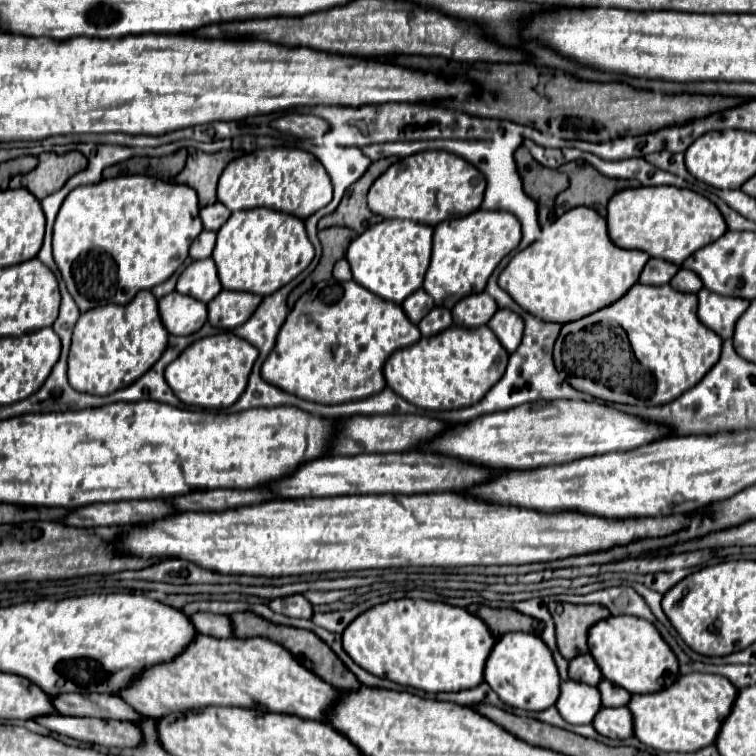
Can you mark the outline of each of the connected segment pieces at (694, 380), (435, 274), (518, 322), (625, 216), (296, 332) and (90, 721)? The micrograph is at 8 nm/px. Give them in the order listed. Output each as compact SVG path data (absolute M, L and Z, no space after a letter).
M635 283L619 301L601 309L599 313L603 313L603 321L615 321L627 331L627 337L631 341L631 347L633 347L633 353L635 353L637 361L645 369L649 369L653 373L653 377L657 379L654 393L651 393L653 396L648 399L650 406L663 405L663 403L669 403L673 399L677 399L687 389L697 385L705 377L705 373L719 361L723 341L717 333L707 329L697 319L697 295L693 295L693 293L675 291L671 285L651 287L651 285Z
M477 209L465 217L443 221L435 227L431 263L423 281L423 289L435 299L435 305L451 309L459 299L481 293L487 285L489 275L499 261L511 253L521 241L521 223L517 217L505 211Z
M497 309L497 313L487 325L493 329L493 333L499 337L499 341L509 353L513 353L519 347L523 337L523 319L515 311Z
M637 187L615 193L607 205L609 237L617 247L639 249L649 257L683 263L707 243L727 231L727 223L715 203L703 195L677 187Z
M321 281L313 285L293 307L289 317L285 319L285 325L281 327L281 333L277 335L277 345L273 353L267 357L267 361L261 367L261 377L277 385L279 389L297 395L307 401L335 405L335 403L347 403L365 399L369 395L379 393L385 387L383 377L383 365L387 357L403 347L413 345L419 341L421 333L417 325L413 325L407 317L401 305L385 301L365 287L361 287L355 281Z
M51 713L35 719L53 733L67 735L83 743L99 743L105 747L137 747L141 743L139 729L129 721L97 719L97 717L65 717Z

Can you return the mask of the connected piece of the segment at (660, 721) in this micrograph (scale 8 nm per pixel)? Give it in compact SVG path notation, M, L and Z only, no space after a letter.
M687 673L673 685L649 695L631 695L627 709L633 715L633 735L657 751L691 753L715 743L715 737L729 715L737 689L721 675Z

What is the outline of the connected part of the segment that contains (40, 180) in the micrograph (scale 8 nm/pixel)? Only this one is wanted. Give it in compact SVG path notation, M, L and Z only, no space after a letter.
M69 151L65 155L41 153L39 165L23 175L23 187L29 189L39 201L47 195L59 191L69 177L87 167L87 157L79 151Z

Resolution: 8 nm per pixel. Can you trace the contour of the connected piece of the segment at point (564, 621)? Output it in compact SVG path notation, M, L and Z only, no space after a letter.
M561 603L549 609L553 613L557 629L557 649L565 659L573 659L587 653L587 631L601 619L609 617L609 611L601 605L571 605Z

